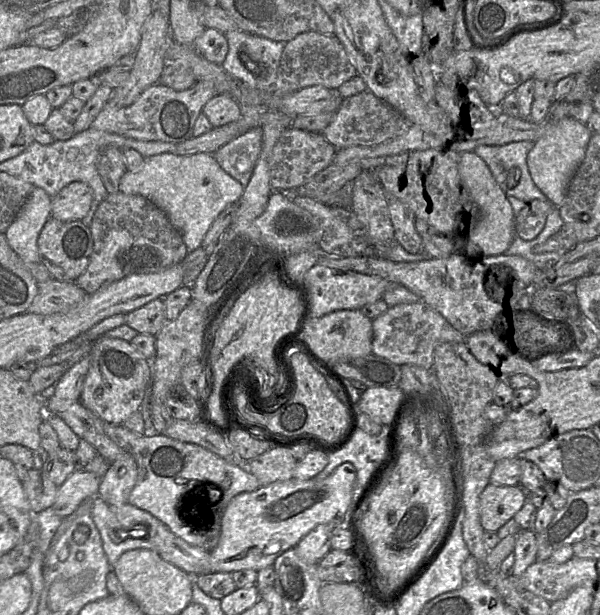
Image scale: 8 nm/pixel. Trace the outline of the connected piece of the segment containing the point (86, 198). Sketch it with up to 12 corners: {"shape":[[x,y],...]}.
{"shape":[[73,182],[51,198],[51,217],[82,220],[93,191]]}

